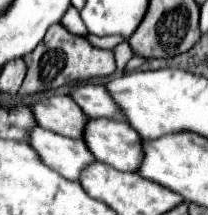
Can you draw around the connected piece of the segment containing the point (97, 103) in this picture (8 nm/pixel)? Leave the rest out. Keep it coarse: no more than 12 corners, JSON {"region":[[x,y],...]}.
{"region":[[79,84],[69,96],[89,118],[119,118],[101,84]]}

